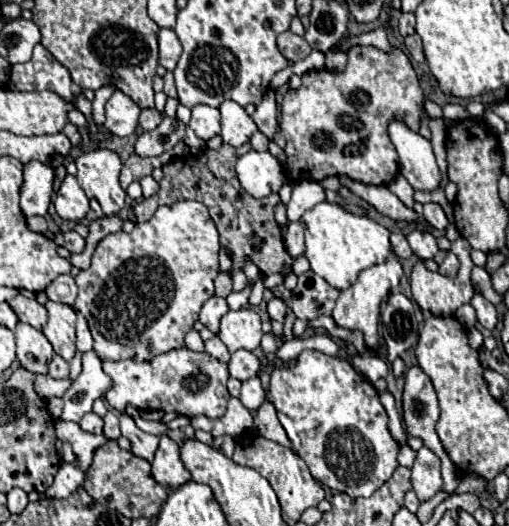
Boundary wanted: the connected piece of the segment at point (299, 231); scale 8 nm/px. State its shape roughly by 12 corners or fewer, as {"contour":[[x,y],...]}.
{"contour":[[303,223],[287,225],[285,247],[291,257],[305,251]]}

